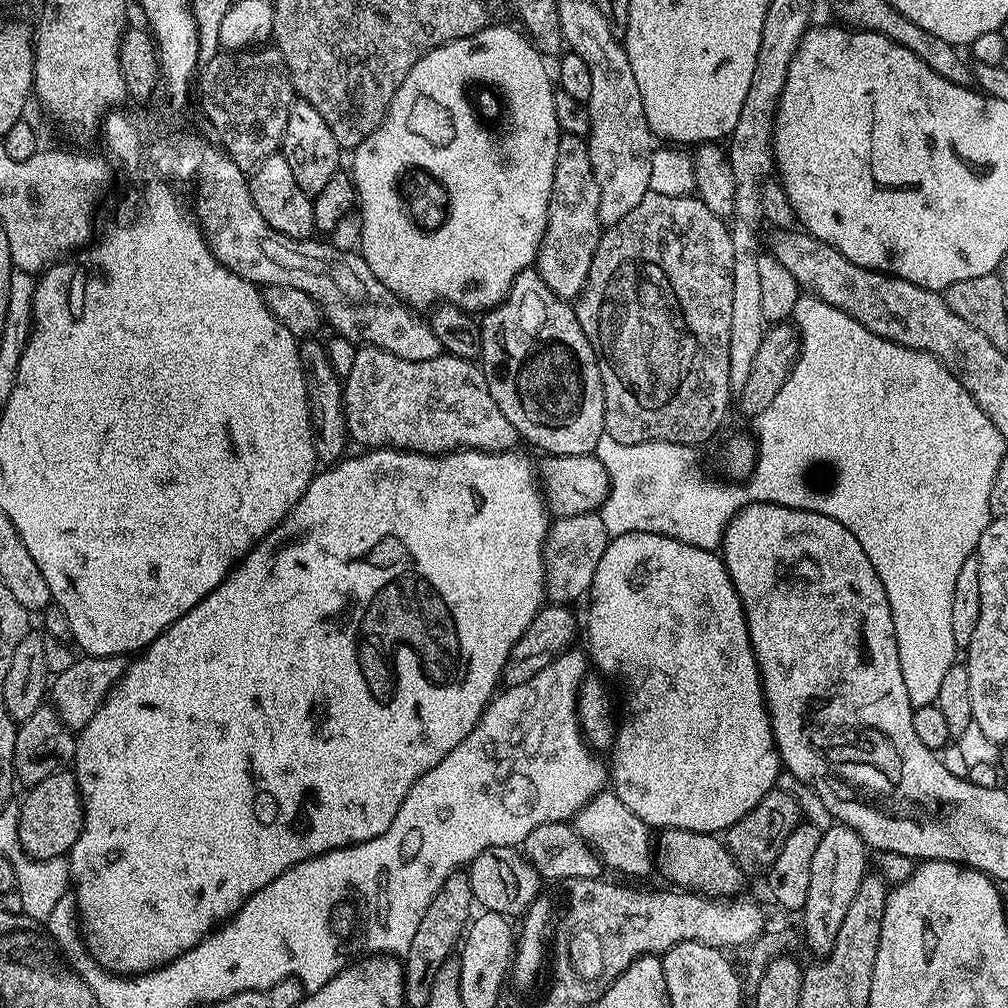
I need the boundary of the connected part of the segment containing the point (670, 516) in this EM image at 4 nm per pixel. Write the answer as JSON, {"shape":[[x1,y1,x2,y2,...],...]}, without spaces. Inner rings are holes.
{"shape":[[802,294,794,306,791,314,795,327,798,329,800,355,796,357,794,366,782,382,782,390,774,394,774,402,762,410,760,416,755,417,756,434,756,465,743,482,729,482,727,479,715,480,704,473,702,465,696,461,693,445,675,444,665,440,651,440,637,444,623,444,614,442,614,438,604,435,600,439,598,455,606,474,608,475,608,497,600,505,598,514,602,518,602,526,606,526,609,537,635,532,649,532,659,536,669,536,678,542,686,542,690,546,698,546,707,552,716,552,723,545,724,531,730,521,746,507,747,504,777,504,798,510,810,510,818,514,826,514,826,518,834,518,834,522,842,522,858,543,862,550,866,550,866,558,870,558,870,566,882,578,882,586,886,590,886,598,890,598,890,610,894,618,894,634,898,646,898,662,902,666,902,678,906,682,906,694,910,694,913,709,927,704,935,704,938,698,938,689,942,687,942,678,946,670,950,670,952,663,948,661,948,627,950,626,950,602,954,598,954,581,962,570,962,562,972,556,986,526,992,523,994,517,990,510,990,490,994,486,994,478,998,474,998,466,1006,455,1006,442,1002,434,998,434,998,426,986,418,986,414,974,402,963,386,938,362,938,358,929,352,919,352,901,344,884,340,878,334,866,330,850,314,822,302,811,294]]}

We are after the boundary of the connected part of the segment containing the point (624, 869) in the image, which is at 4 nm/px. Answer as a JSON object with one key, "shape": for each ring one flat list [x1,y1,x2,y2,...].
{"shape":[[611,790,599,792,590,802,586,802,586,806,574,817,574,827,576,835,600,857,605,865,608,864,612,868,617,868,624,876,648,876,654,872,654,836,648,825,642,822,642,818,638,818,638,814,634,814,630,810,630,806,623,804,616,793]]}

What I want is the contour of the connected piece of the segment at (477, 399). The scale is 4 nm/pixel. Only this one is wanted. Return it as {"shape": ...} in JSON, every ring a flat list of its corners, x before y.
{"shape":[[360,346,355,349,356,357,352,360,352,365,348,368,348,377,343,377,344,385,344,413,346,414,346,426,348,427,348,435,353,441,356,440,365,449,374,448,396,448,400,452,427,452,429,454,443,454,453,450,479,450,482,452,507,452,515,449,518,444,518,437,514,426,510,426,506,414,502,414,502,410,498,410,498,402,494,402,494,398,490,398,490,386,486,386,486,378,484,370,479,363,463,360,457,356,441,354,438,358,430,358,426,362,410,362,406,358,398,358,394,354,390,354,381,348,373,348,371,346]]}

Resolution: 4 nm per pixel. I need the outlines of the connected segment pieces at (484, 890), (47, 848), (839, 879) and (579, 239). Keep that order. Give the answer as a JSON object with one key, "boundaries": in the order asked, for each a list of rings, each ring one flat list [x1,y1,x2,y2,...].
{"boundaries":[[[515,847,482,850,482,854,475,856,471,864,467,865,466,875,473,901,485,912,497,912,509,918,523,917,542,892,542,878,538,870,523,851]],[[61,770,29,787,29,792,18,806,19,844,29,857,54,859,67,855,84,825,84,803,80,799,75,775]],[[834,822,831,826,821,831,820,841,814,849,814,859,810,861,810,890,806,890,806,902,802,909,804,915,803,939,806,941,806,948,816,955,816,958,823,958,834,950,834,938,838,938,838,929,846,918,846,910,850,910,850,902,854,902,854,894,858,894,858,886,862,886,865,876,870,872,870,849,864,839,850,826]],[[561,135,554,166,554,186,550,190,548,203,548,221,534,267,542,282,546,282,546,286,550,286,554,295,562,300,575,301,590,274,590,262,602,235,602,225,598,218,599,193,588,157,587,139]]]}

